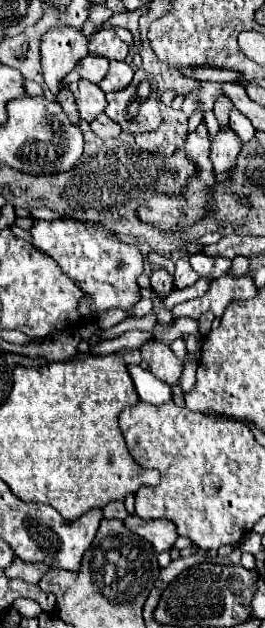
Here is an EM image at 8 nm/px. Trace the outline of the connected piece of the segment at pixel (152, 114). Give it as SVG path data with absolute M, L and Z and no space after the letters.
M135 70L131 84L119 92L107 94L105 114L115 120L123 132L145 134L161 126L161 110L157 102L157 80L147 70Z

